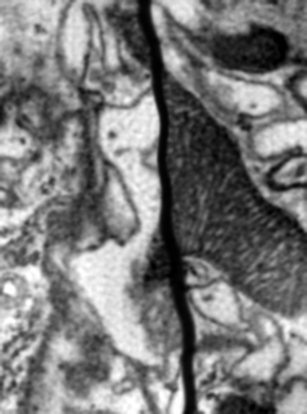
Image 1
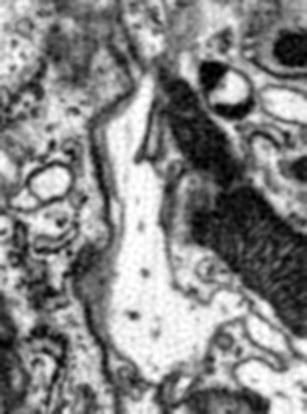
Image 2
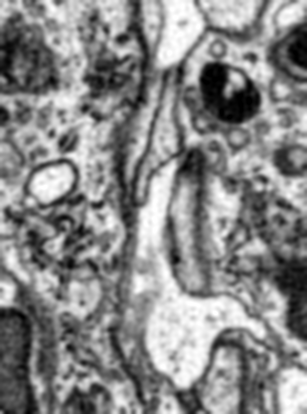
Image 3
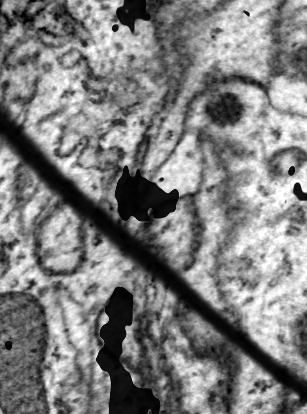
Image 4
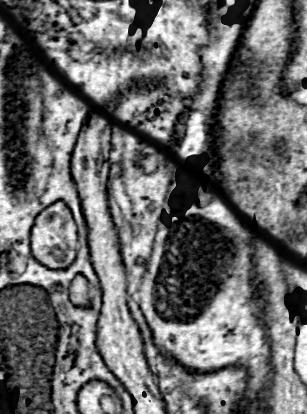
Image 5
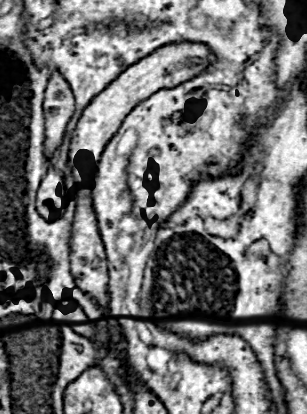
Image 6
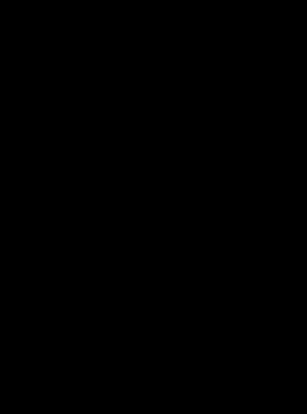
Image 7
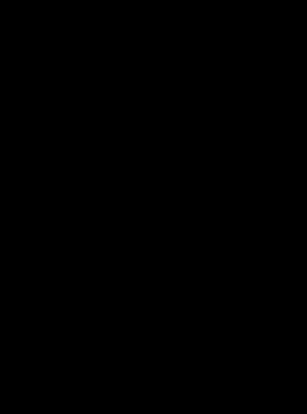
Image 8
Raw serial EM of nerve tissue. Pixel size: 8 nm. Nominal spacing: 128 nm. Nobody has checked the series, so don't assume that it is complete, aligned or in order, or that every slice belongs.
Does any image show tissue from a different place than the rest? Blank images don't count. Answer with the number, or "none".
none

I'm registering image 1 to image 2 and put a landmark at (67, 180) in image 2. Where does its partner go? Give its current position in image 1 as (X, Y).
(79, 179)

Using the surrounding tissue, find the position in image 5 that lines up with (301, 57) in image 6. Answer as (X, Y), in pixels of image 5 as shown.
(292, 64)

